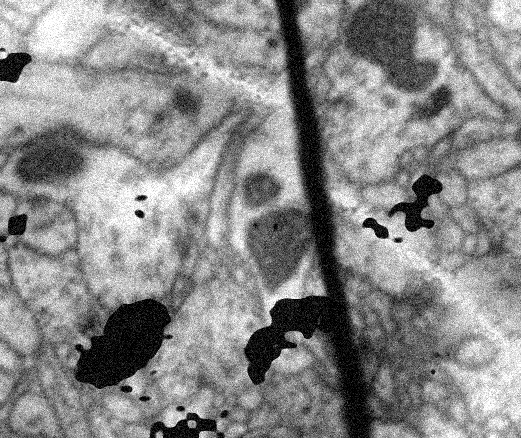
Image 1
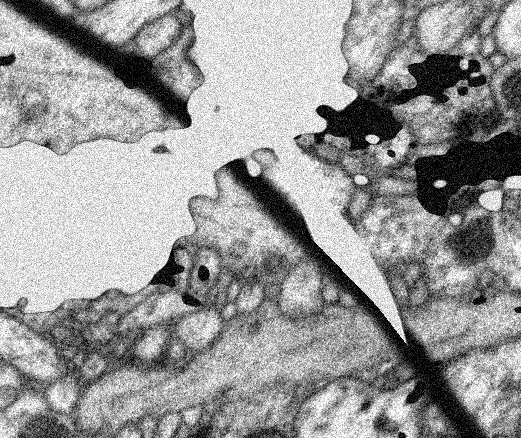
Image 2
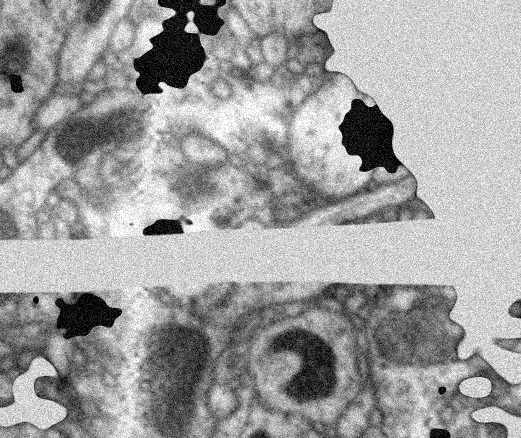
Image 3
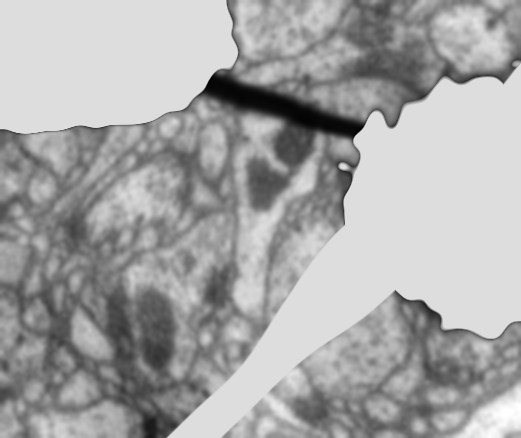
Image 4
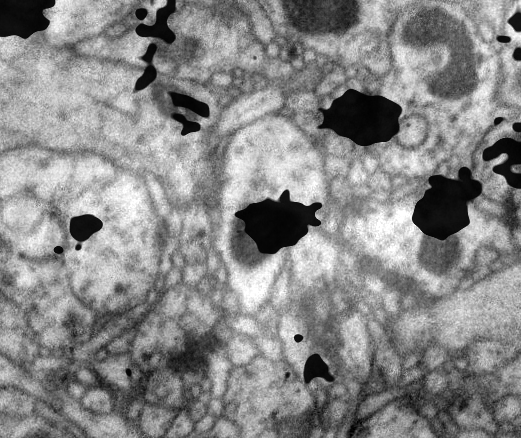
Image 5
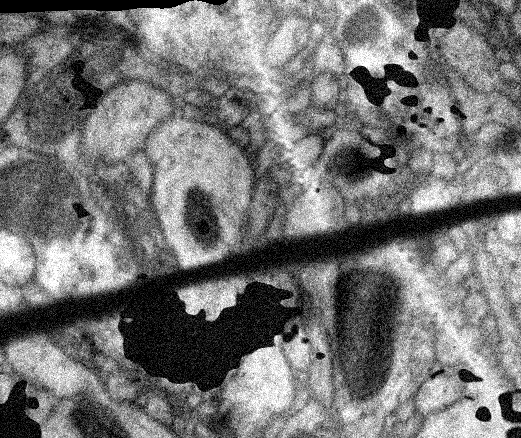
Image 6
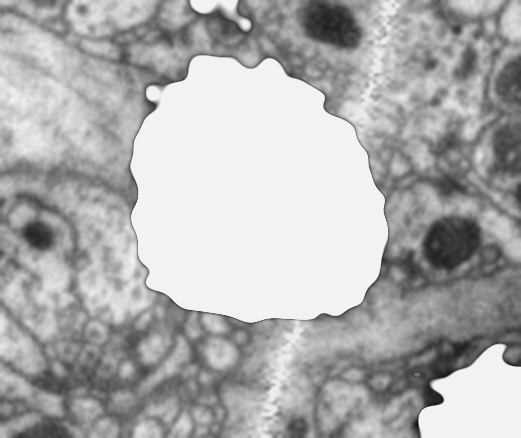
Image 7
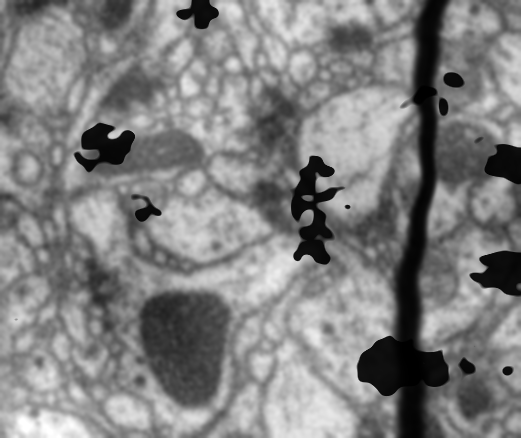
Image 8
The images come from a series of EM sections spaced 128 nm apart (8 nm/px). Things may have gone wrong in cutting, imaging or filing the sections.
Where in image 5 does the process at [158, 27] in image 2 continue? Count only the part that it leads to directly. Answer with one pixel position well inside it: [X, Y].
[161, 1]

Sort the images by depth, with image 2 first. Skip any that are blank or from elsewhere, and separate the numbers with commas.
2, 7, 5, 1, 4, 6, 8, 3

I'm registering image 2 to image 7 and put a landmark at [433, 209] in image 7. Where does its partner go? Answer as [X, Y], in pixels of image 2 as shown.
[435, 221]

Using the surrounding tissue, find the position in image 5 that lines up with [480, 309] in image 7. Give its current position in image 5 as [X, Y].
[478, 317]

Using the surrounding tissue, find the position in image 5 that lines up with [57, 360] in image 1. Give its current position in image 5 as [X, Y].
[38, 355]

